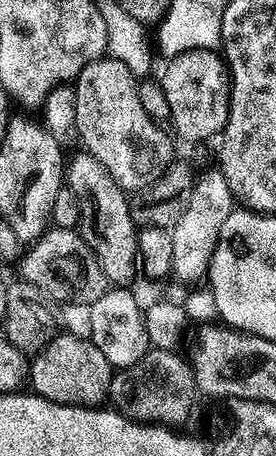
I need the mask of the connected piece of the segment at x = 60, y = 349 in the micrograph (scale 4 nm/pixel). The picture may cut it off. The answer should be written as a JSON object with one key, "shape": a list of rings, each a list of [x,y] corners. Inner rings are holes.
{"shape":[[[57,333],[43,349],[31,356],[28,383],[35,394],[67,407],[100,407],[108,399],[114,368],[106,361],[106,353],[102,353],[91,338],[81,335]]]}

